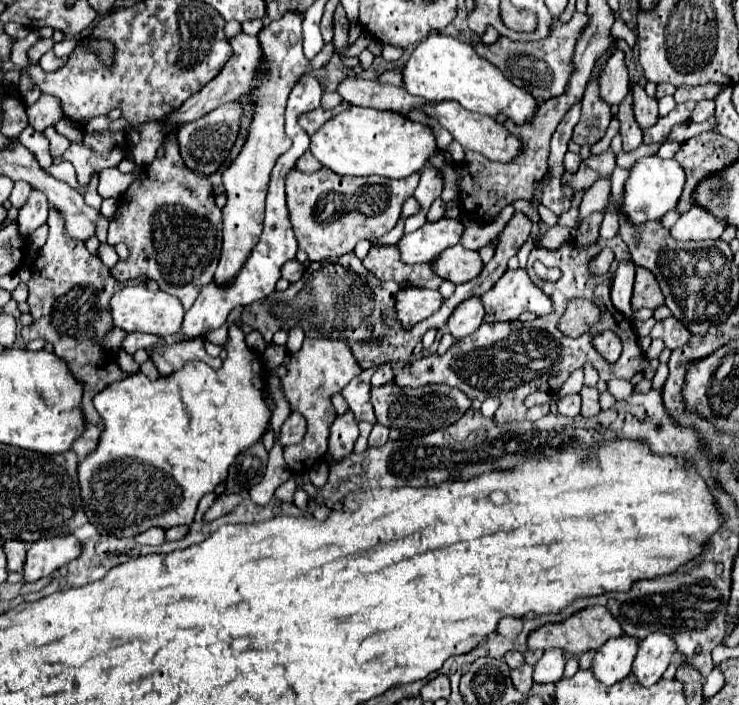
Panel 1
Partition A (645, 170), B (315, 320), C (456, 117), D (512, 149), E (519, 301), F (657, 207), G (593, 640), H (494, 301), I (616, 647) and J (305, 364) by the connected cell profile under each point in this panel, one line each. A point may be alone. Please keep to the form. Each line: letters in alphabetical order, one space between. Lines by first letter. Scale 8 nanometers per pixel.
A F
B
C D
E H
G
I
J

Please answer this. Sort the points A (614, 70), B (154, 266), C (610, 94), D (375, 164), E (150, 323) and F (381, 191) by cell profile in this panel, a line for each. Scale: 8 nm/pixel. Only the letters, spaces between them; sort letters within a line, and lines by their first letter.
A C
B
D
E
F

